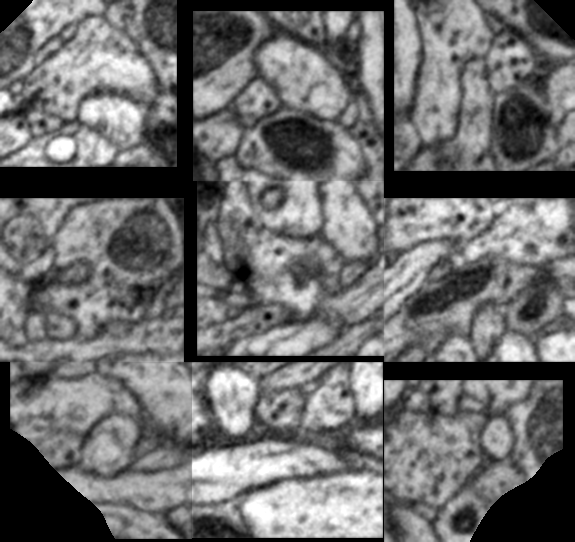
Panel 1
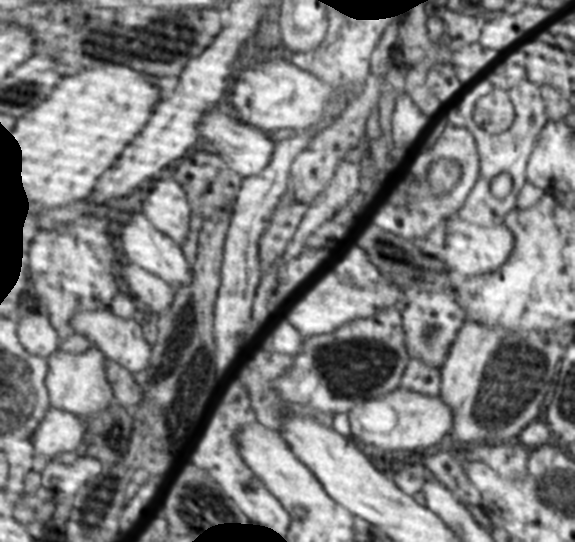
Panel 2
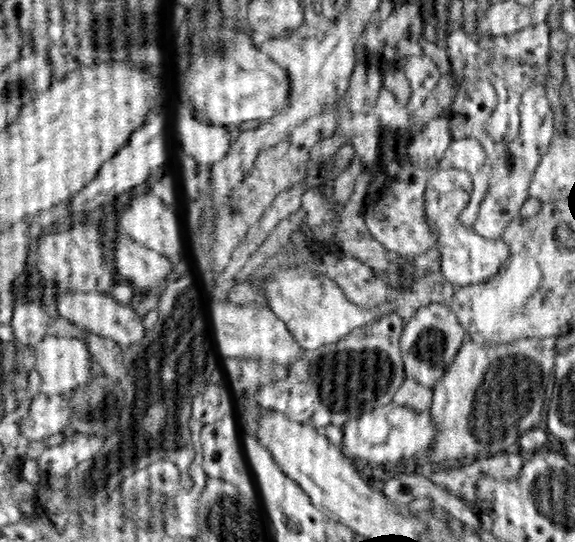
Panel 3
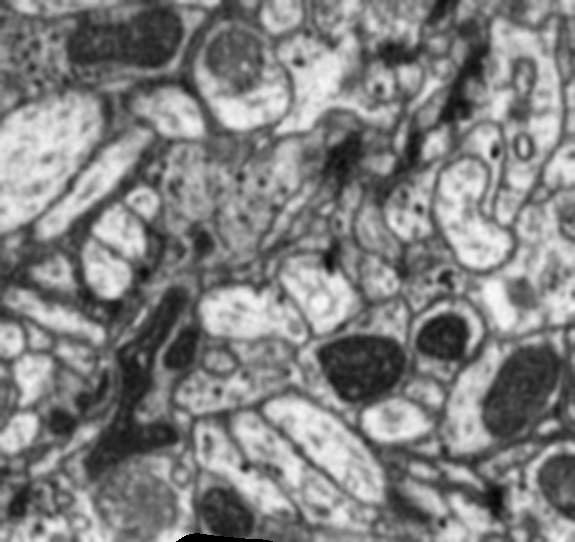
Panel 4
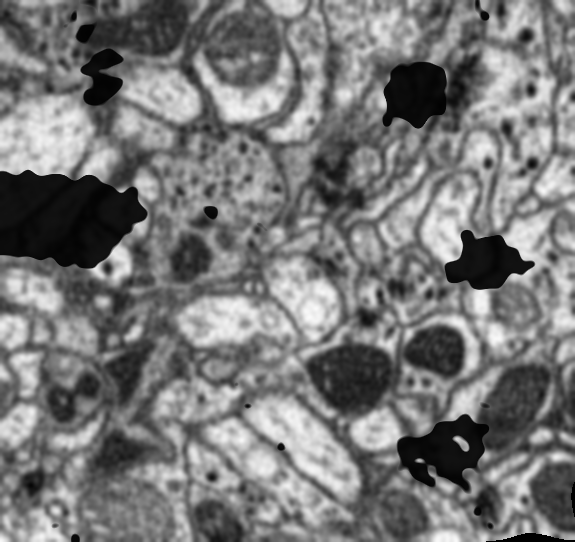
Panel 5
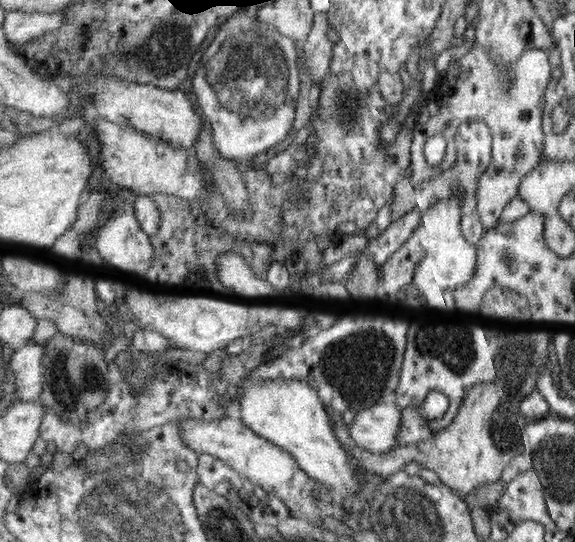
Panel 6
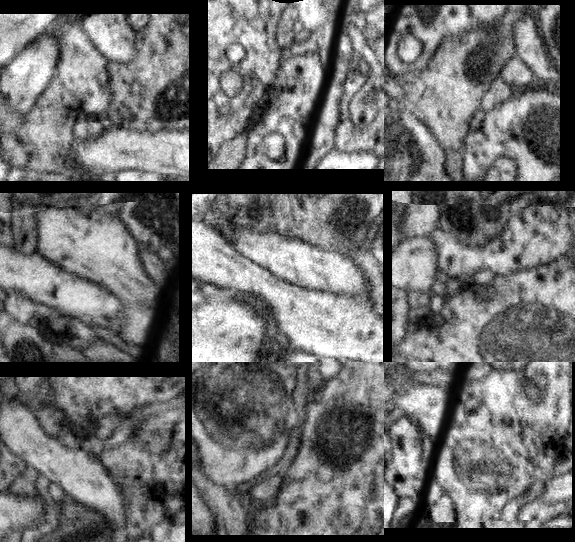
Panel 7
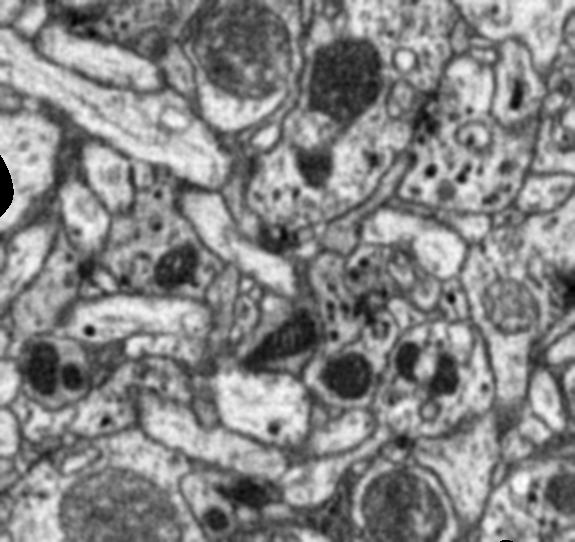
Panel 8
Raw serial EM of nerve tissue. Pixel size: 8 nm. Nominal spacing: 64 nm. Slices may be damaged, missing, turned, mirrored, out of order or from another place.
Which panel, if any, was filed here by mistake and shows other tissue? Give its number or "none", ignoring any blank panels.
none

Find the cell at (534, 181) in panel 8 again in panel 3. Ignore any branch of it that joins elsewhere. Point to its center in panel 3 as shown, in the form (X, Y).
(574, 169)

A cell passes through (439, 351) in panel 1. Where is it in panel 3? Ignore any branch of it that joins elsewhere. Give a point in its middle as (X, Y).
(92, 311)

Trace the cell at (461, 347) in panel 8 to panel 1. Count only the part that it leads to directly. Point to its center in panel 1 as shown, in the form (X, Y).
(216, 135)

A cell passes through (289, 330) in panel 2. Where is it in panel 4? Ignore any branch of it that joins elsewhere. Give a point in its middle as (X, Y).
(244, 312)

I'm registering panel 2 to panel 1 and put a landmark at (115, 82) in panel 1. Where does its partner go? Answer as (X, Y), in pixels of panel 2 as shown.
(514, 279)

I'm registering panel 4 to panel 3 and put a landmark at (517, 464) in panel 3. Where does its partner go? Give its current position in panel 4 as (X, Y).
(532, 452)

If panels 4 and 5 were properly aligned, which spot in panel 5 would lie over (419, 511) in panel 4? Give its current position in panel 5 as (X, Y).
(412, 522)

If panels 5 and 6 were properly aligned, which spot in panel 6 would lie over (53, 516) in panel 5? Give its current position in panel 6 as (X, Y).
(61, 522)

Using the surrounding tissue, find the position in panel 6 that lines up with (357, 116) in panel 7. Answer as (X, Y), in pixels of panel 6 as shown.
(553, 130)

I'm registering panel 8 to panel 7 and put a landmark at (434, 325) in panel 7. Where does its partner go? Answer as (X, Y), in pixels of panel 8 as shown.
(21, 493)

